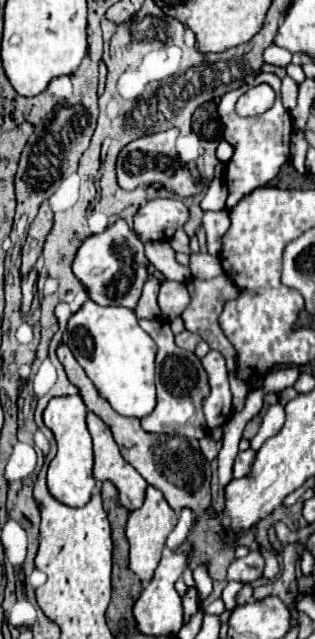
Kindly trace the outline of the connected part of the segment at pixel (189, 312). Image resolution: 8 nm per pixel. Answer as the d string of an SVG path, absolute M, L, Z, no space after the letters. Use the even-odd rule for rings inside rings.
M218 275L218 277L208 279L208 281L200 281L200 279L194 279L192 277L192 279L186 281L186 287L188 287L188 293L192 297L190 305L182 313L182 319L184 319L186 329L192 331L192 333L198 333L210 345L210 349L220 351L226 357L228 371L236 371L236 349L232 347L232 343L226 339L226 335L220 331L220 325L218 325L220 309L224 309L224 303L226 301L230 301L230 299L234 299L238 295L236 285L226 275ZM220 297L222 297L222 303L220 303Z

